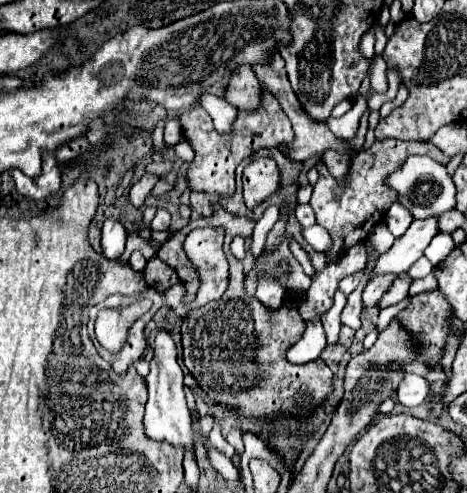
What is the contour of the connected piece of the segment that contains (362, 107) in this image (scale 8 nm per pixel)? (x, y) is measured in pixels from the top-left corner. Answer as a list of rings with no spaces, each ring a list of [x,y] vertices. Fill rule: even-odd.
[[[368,73],[363,84],[361,84],[361,90],[355,98],[355,104],[353,108],[343,114],[341,118],[329,118],[327,120],[327,126],[331,128],[331,132],[337,136],[337,138],[343,138],[343,140],[353,140],[357,136],[357,128],[359,128],[359,120],[363,116],[363,112],[367,110],[367,102],[365,102],[365,92],[367,88],[370,88],[370,74]]]

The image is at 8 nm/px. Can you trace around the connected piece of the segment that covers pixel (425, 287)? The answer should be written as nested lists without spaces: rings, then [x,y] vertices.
[[[429,274],[425,278],[413,280],[413,284],[409,288],[409,294],[415,296],[415,294],[421,294],[421,292],[433,292],[433,290],[439,290],[439,284],[437,284],[437,278],[433,278],[433,274]]]

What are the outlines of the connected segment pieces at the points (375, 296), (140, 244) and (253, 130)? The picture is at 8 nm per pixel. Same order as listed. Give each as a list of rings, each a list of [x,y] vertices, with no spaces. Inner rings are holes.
[[[395,274],[393,276],[379,276],[379,278],[373,278],[365,290],[363,290],[363,308],[373,308],[377,306],[377,302],[381,300],[381,296],[385,294],[385,290],[391,286],[391,282],[395,280]]]
[[[128,232],[125,251],[119,258],[121,263],[126,264],[129,256],[135,251],[140,251],[147,260],[151,259],[154,254],[150,240],[145,240],[138,235]]]
[[[265,86],[261,88],[263,88],[265,108],[253,114],[241,112],[241,116],[237,116],[237,128],[233,128],[233,136],[217,134],[217,130],[213,128],[213,122],[209,120],[209,114],[199,106],[181,114],[179,120],[185,132],[185,142],[195,152],[195,158],[187,170],[187,184],[191,192],[207,192],[207,194],[219,194],[229,198],[235,192],[235,168],[241,164],[241,160],[245,160],[259,148],[285,146],[293,142],[291,120],[285,116],[279,102],[265,90]]]

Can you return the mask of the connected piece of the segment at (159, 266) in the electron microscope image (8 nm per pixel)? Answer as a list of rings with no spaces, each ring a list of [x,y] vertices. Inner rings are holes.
[[[153,258],[149,260],[145,268],[145,280],[151,288],[155,288],[159,294],[165,294],[171,286],[179,284],[179,276],[173,268],[169,268],[167,264],[159,260],[159,258]]]

